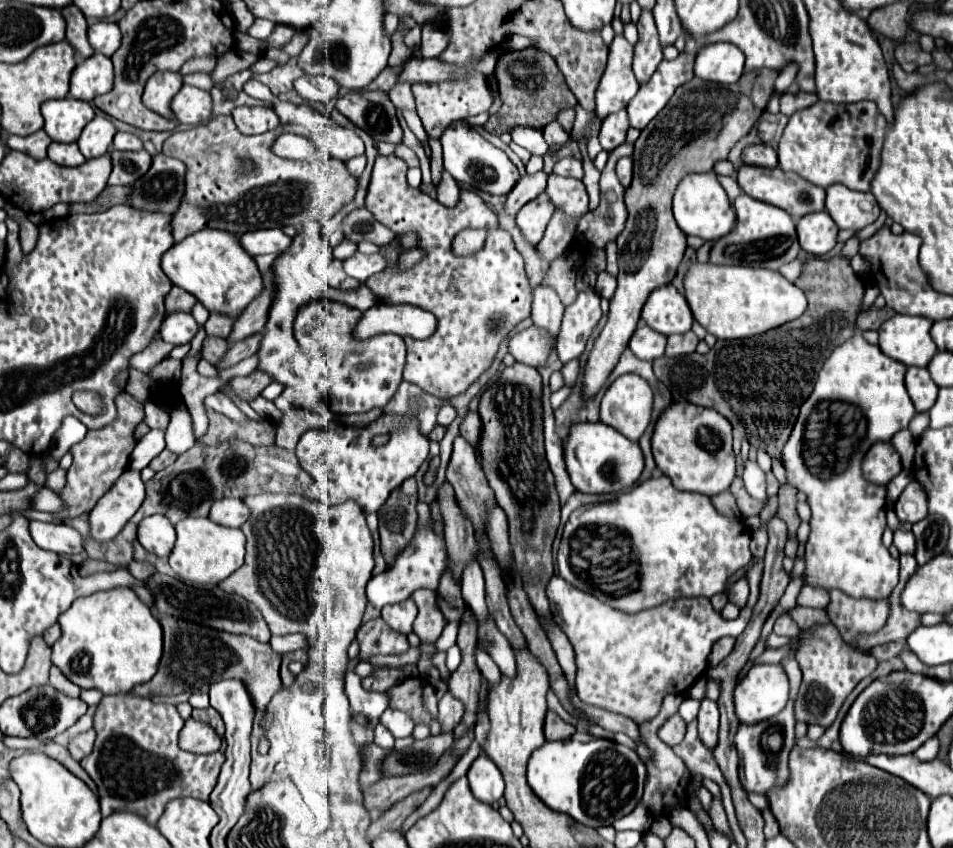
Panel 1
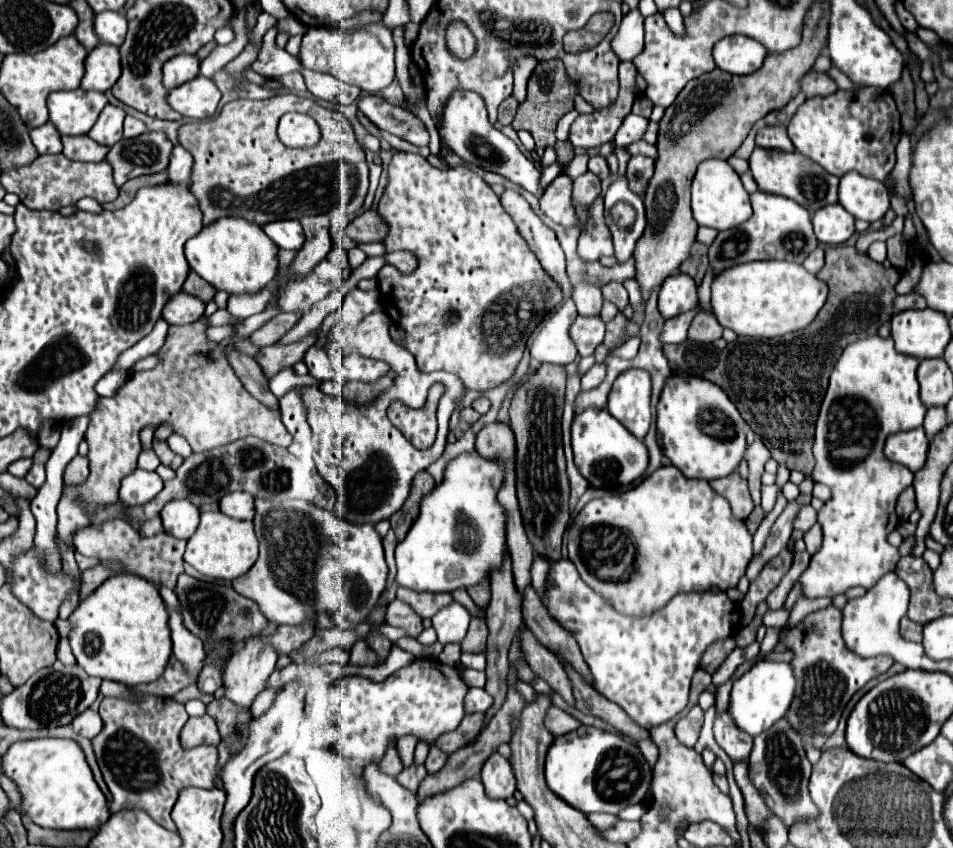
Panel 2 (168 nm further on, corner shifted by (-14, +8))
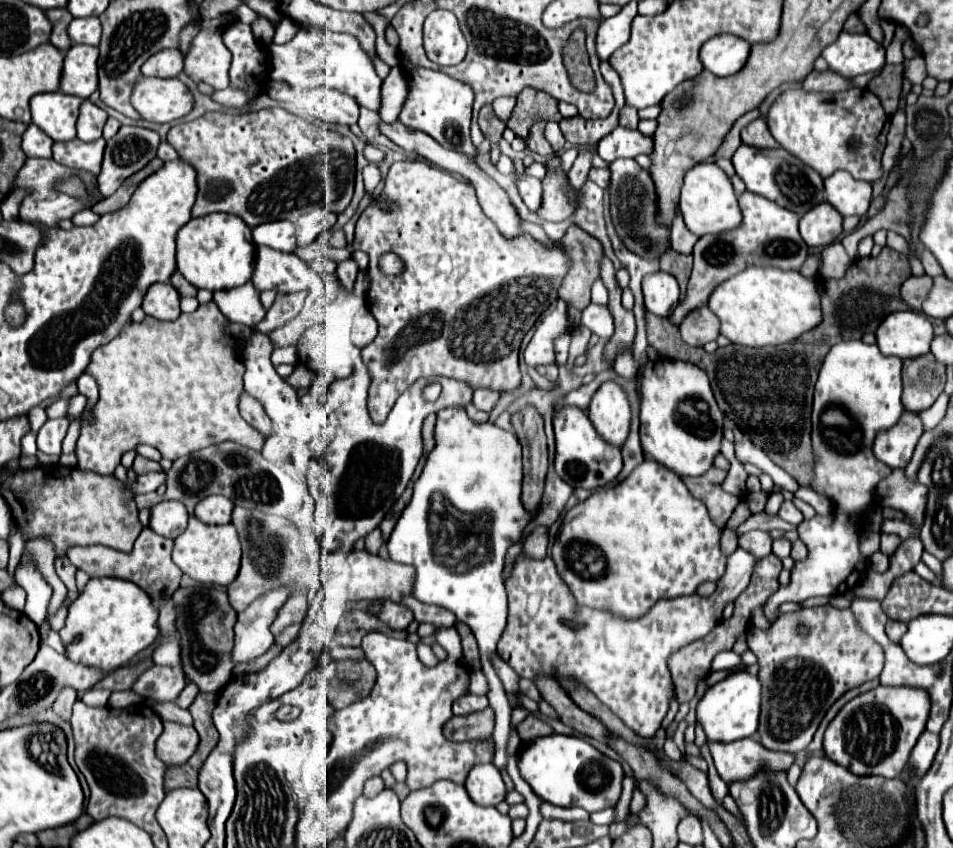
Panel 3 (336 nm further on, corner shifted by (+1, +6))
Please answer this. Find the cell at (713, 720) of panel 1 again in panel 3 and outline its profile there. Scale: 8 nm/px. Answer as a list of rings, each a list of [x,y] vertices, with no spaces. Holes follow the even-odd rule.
[[[741,739],[737,743],[707,743],[713,755],[715,767],[725,783],[753,777],[763,765],[773,767],[775,771],[789,769],[795,761],[795,755],[777,753],[761,747],[757,739]]]

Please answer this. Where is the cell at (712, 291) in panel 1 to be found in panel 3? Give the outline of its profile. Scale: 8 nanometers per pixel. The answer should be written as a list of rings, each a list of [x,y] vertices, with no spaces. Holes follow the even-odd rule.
[[[747,267],[725,283],[719,283],[709,297],[707,307],[719,317],[721,335],[731,343],[747,347],[781,345],[821,323],[815,281],[805,279],[799,271],[781,271],[777,267]]]

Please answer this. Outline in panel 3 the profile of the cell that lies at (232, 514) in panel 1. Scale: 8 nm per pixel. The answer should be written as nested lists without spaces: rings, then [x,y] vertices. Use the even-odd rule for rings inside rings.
[[[209,495],[195,507],[195,515],[209,525],[223,525],[231,523],[231,511],[233,511],[233,501],[225,499],[225,495]]]

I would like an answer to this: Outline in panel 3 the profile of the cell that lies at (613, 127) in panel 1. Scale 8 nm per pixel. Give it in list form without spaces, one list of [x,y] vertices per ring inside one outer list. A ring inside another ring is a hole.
[[[619,125],[609,135],[605,135],[597,147],[599,147],[597,151],[599,151],[601,159],[607,163],[613,163],[619,157],[633,159],[639,153],[649,155],[653,149],[653,141],[651,141],[651,137],[645,137],[639,131]]]

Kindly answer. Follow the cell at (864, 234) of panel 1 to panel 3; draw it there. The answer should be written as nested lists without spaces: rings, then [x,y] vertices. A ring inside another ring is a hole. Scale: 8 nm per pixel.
[[[841,31],[837,41],[827,45],[821,53],[829,69],[845,79],[875,73],[885,65],[885,49],[867,33]]]

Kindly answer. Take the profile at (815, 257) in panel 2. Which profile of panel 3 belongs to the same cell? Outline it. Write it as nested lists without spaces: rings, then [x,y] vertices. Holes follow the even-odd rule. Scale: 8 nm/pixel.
[[[813,253],[813,255],[809,255],[809,257],[805,259],[805,263],[801,265],[799,273],[805,275],[805,277],[813,277],[817,271],[819,271],[819,255]]]

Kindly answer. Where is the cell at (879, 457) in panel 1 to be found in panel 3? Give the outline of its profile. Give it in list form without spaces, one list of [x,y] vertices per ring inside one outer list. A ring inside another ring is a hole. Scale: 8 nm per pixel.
[[[905,411],[895,427],[891,427],[889,431],[881,431],[877,435],[873,453],[891,469],[903,469],[905,463],[909,463],[921,433],[923,425],[919,415]]]

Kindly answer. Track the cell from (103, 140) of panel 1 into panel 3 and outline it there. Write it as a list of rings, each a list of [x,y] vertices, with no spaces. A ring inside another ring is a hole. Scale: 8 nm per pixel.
[[[85,101],[81,105],[81,115],[77,121],[77,137],[81,141],[97,141],[103,135],[103,125],[107,121],[107,113],[93,105],[91,101]]]

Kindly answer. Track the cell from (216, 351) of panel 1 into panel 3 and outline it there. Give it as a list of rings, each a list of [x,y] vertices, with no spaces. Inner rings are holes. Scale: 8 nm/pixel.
[[[243,391],[243,393],[241,393],[239,409],[241,409],[243,419],[247,419],[247,421],[257,429],[257,431],[261,431],[265,437],[269,437],[269,435],[271,435],[273,427],[271,427],[271,419],[269,419],[269,415],[265,415],[263,405],[261,405],[257,399],[249,397],[249,393],[247,393],[247,391]]]

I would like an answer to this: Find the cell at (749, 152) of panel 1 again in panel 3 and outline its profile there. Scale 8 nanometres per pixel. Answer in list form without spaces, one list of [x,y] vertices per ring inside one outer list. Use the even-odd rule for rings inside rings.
[[[755,119],[741,131],[741,141],[751,147],[779,147],[773,135],[767,129],[765,119]]]

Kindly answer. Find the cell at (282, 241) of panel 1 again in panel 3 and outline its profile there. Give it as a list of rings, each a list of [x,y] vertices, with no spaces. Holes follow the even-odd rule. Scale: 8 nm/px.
[[[273,221],[273,223],[261,223],[253,227],[253,241],[257,245],[265,245],[277,251],[293,253],[297,247],[295,239],[295,225],[291,221]]]

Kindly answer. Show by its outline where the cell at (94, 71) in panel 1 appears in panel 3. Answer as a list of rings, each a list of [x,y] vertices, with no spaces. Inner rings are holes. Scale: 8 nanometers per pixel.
[[[75,43],[65,55],[61,91],[87,99],[97,89],[97,59],[97,47]]]

